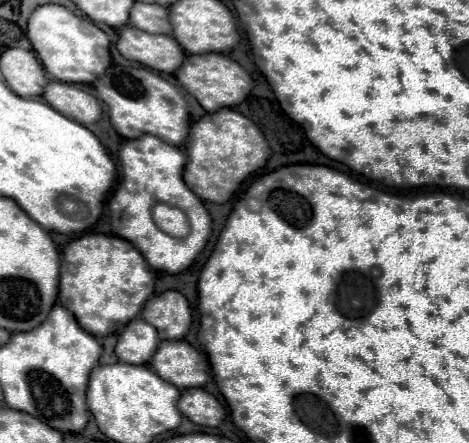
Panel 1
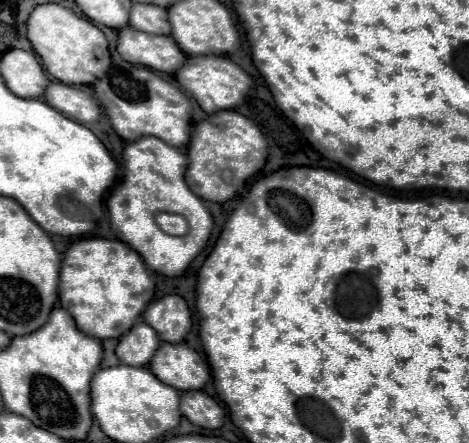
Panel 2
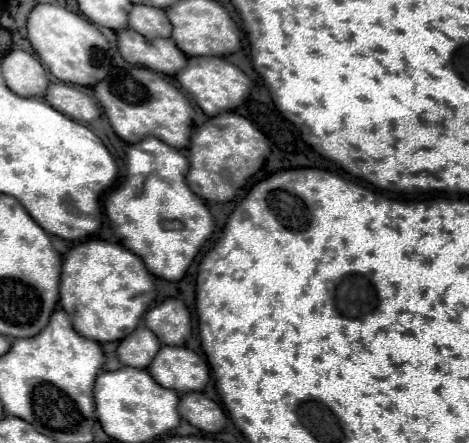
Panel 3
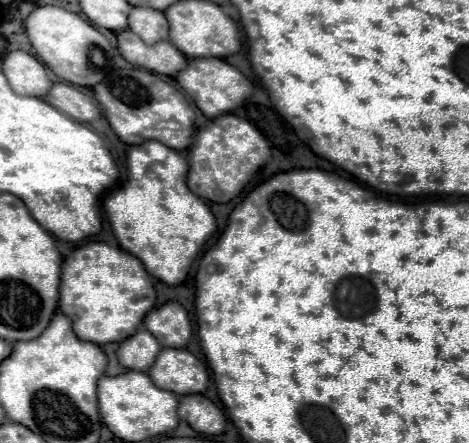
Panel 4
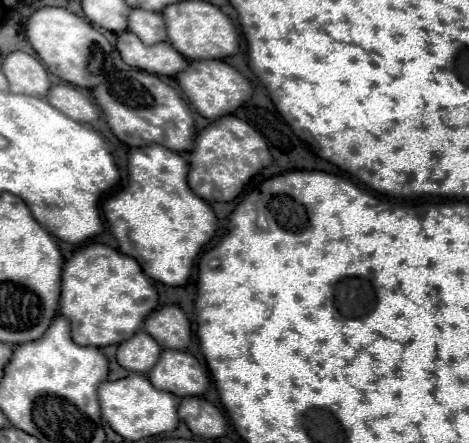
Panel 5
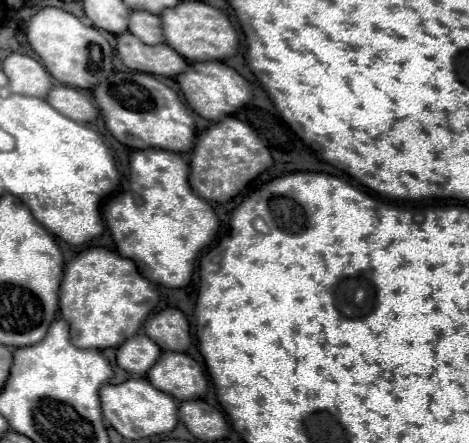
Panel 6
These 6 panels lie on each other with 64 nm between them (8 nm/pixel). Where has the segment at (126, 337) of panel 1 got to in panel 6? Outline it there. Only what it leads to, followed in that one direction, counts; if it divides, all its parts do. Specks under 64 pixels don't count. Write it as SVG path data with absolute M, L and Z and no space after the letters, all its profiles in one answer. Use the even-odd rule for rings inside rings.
M144 332L132 336L132 340L126 340L116 352L118 366L136 376L146 376L148 368L152 368L158 356L160 356L158 344L152 342Z

